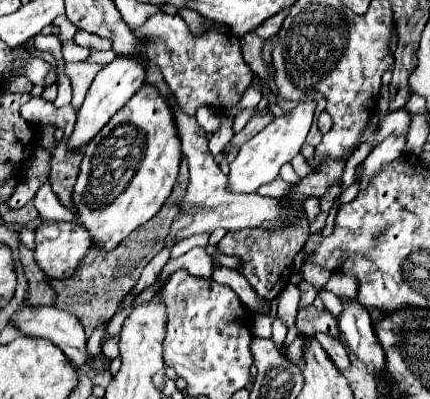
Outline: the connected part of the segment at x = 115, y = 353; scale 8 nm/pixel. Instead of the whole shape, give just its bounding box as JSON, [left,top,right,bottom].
[103,335,119,359]

